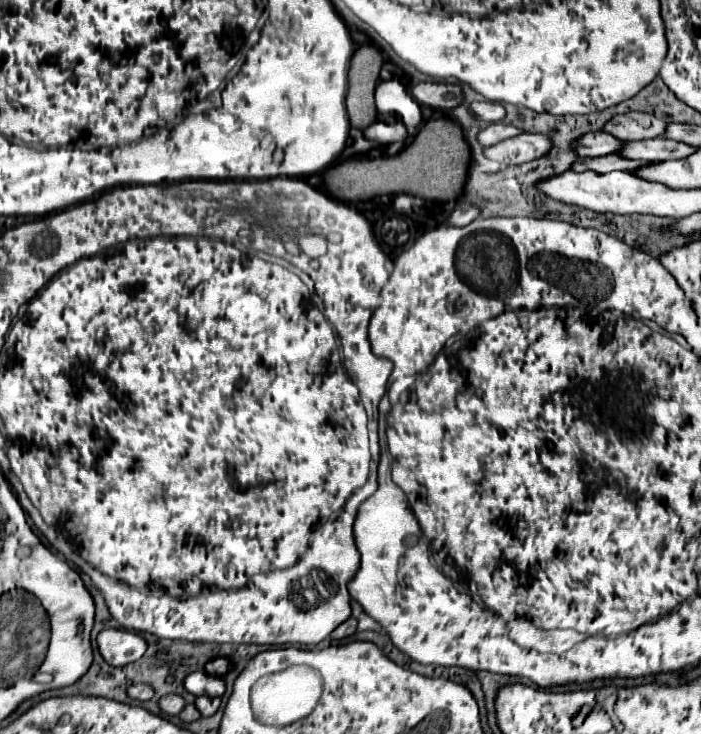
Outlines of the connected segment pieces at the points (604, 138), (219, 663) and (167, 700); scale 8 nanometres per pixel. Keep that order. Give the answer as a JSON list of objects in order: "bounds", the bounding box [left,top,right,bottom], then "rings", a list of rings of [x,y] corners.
[{"bounds":[575,131,625,157],"rings":[[[605,131],[601,133],[593,133],[593,135],[585,135],[579,139],[579,143],[575,143],[577,153],[581,157],[605,157],[605,155],[613,155],[619,153],[623,149],[625,141],[607,135]]]},{"bounds":[205,657,231,677],"rings":[[[215,657],[213,661],[209,661],[205,665],[205,671],[209,675],[217,675],[217,677],[225,677],[229,671],[231,671],[231,661],[225,659],[225,657]]]},{"bounds":[159,693,185,715],"rings":[[[171,693],[171,695],[165,695],[165,697],[159,699],[159,707],[169,715],[179,715],[185,707],[185,699],[181,695]]]}]

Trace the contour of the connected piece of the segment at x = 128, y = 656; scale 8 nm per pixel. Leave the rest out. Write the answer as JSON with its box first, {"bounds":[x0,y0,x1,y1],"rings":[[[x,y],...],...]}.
{"bounds":[97,629,147,667],"rings":[[[103,629],[97,635],[101,657],[113,667],[125,667],[143,657],[147,643],[139,633],[125,629]]]}

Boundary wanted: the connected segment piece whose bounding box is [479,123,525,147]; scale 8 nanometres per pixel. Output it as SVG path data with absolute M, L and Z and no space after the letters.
M495 123L495 125L489 125L487 129L483 129L479 133L479 141L489 147L489 145L495 145L495 143L501 143L505 139L511 139L513 135L521 135L525 133L523 129L517 129L517 127L511 127L511 125L505 125L505 123Z

